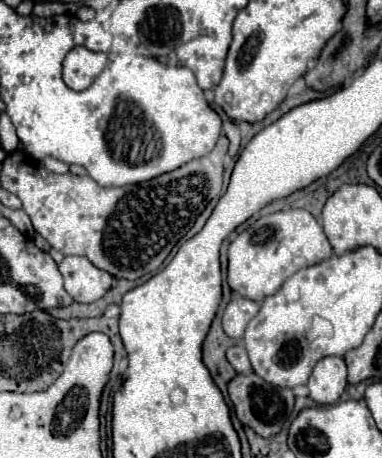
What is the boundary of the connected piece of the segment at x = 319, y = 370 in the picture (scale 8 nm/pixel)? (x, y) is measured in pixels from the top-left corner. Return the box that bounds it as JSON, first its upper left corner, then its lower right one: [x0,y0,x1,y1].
[308,356,346,404]

